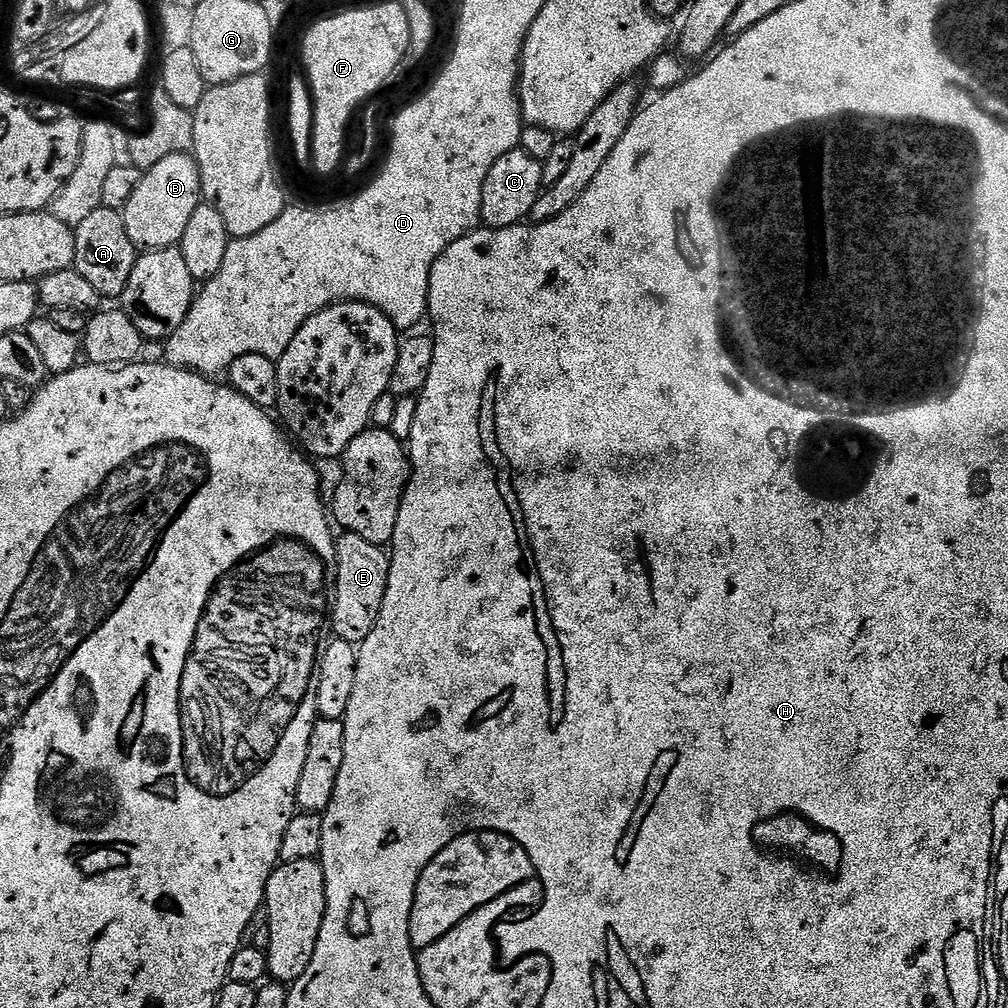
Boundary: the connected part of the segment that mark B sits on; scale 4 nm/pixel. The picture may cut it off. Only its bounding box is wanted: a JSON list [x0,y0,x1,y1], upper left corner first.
[122,154,201,250]

